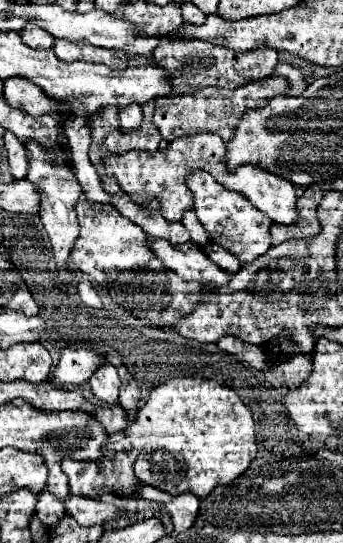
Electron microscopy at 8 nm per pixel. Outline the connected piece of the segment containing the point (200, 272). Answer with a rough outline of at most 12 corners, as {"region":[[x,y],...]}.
{"region":[[147,236],[163,264],[183,280],[213,280],[223,286],[231,274],[191,242],[173,246]]}

